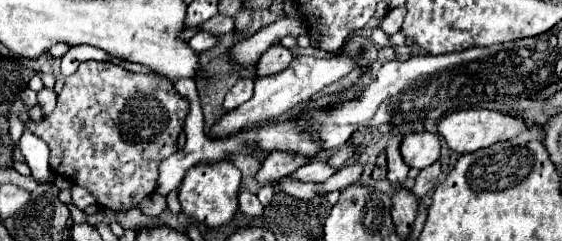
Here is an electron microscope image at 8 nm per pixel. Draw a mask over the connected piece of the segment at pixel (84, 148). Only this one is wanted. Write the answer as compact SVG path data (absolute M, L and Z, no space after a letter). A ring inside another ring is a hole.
M87 60L79 64L73 76L65 78L65 86L59 92L53 114L43 118L39 124L29 120L29 128L51 148L51 170L55 174L61 174L89 190L99 206L115 212L127 212L137 208L155 192L159 164L177 152L177 136L183 130L187 112L189 100L181 96L167 78L133 74L109 62Z

